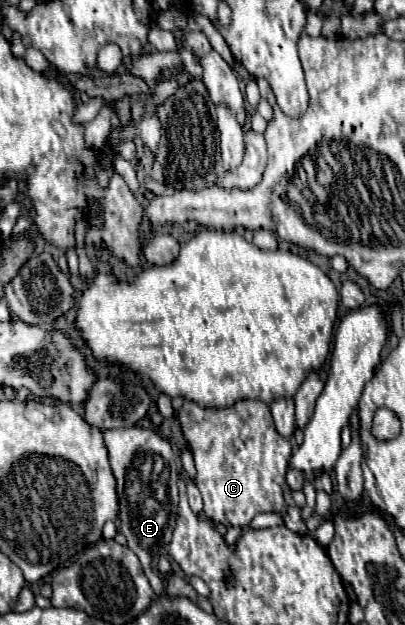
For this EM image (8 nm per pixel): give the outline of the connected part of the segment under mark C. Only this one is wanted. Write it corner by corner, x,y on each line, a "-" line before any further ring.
185,401
177,417
195,457
197,477
193,479
193,483
203,495
203,511
207,519
225,527
247,527
257,513
283,511
283,483
285,469
291,457
291,443
275,431
271,411
263,401
237,401
233,409
209,409
193,401

